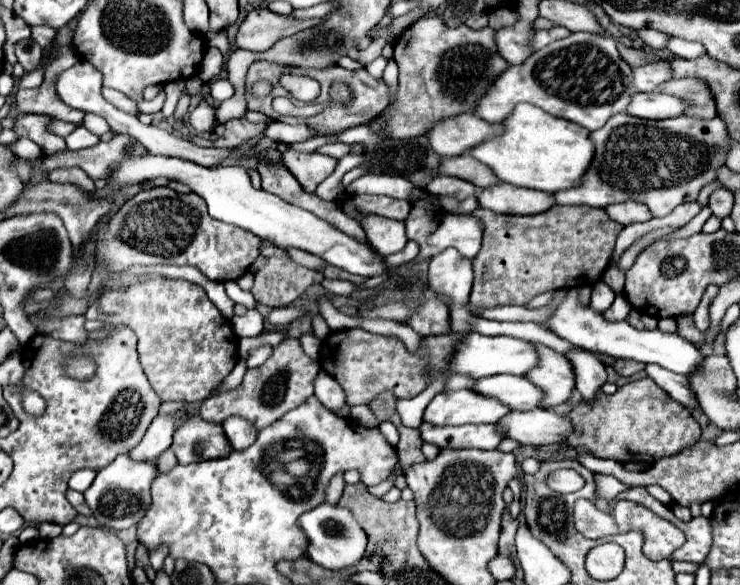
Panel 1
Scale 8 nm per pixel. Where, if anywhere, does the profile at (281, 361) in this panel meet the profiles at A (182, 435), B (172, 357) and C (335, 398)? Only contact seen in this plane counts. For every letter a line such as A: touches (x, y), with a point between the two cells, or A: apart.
A: touches (209, 421)
B: touches (208, 397)
C: touches (315, 381)

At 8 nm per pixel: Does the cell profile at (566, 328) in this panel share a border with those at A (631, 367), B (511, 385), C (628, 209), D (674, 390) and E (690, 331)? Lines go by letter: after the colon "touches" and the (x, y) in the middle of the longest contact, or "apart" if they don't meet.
A: touches (633, 359)
B: apart
C: apart
D: touches (667, 369)
E: touches (687, 338)

